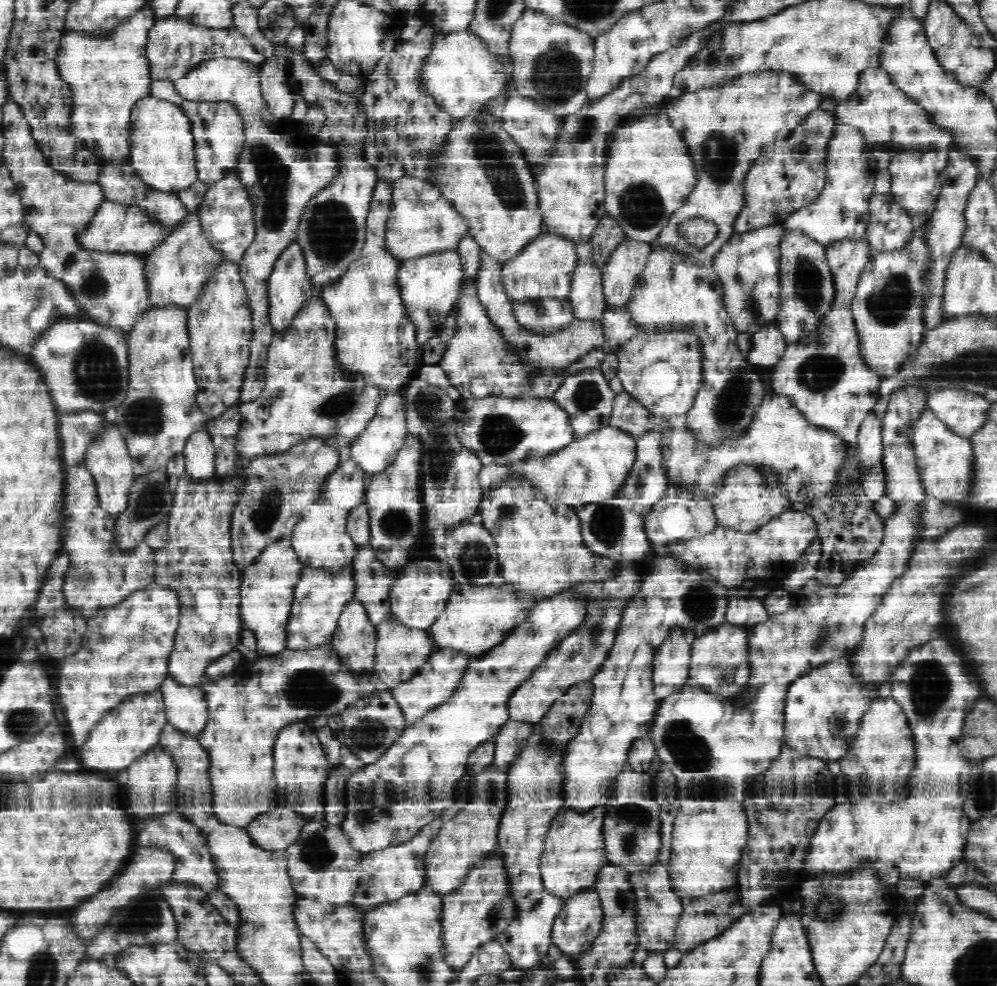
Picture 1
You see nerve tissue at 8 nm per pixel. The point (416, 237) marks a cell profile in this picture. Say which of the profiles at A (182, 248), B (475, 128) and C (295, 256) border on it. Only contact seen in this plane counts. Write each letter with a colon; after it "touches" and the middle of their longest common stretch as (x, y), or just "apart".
A: apart
B: touches (453, 207)
C: apart

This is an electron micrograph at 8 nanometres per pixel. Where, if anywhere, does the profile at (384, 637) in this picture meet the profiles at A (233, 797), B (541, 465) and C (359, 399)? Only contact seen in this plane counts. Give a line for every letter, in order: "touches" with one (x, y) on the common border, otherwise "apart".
A: touches (379, 679)
B: apart
C: apart

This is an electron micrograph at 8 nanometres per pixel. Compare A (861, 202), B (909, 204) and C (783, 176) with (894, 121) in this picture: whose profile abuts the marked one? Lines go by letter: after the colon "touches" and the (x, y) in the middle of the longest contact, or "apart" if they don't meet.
A: touches (859, 130)
B: touches (920, 149)
C: touches (834, 118)

